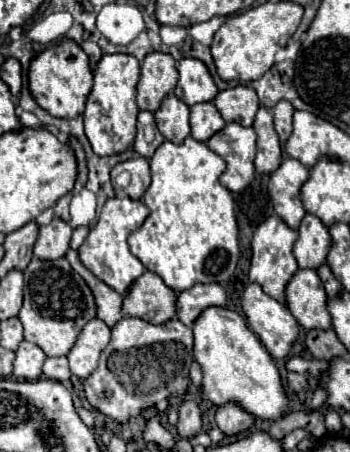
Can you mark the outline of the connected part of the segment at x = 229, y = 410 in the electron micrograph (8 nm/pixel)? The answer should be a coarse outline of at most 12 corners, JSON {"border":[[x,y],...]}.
{"border":[[229,402],[215,420],[223,434],[235,436],[251,428],[255,418]]}

